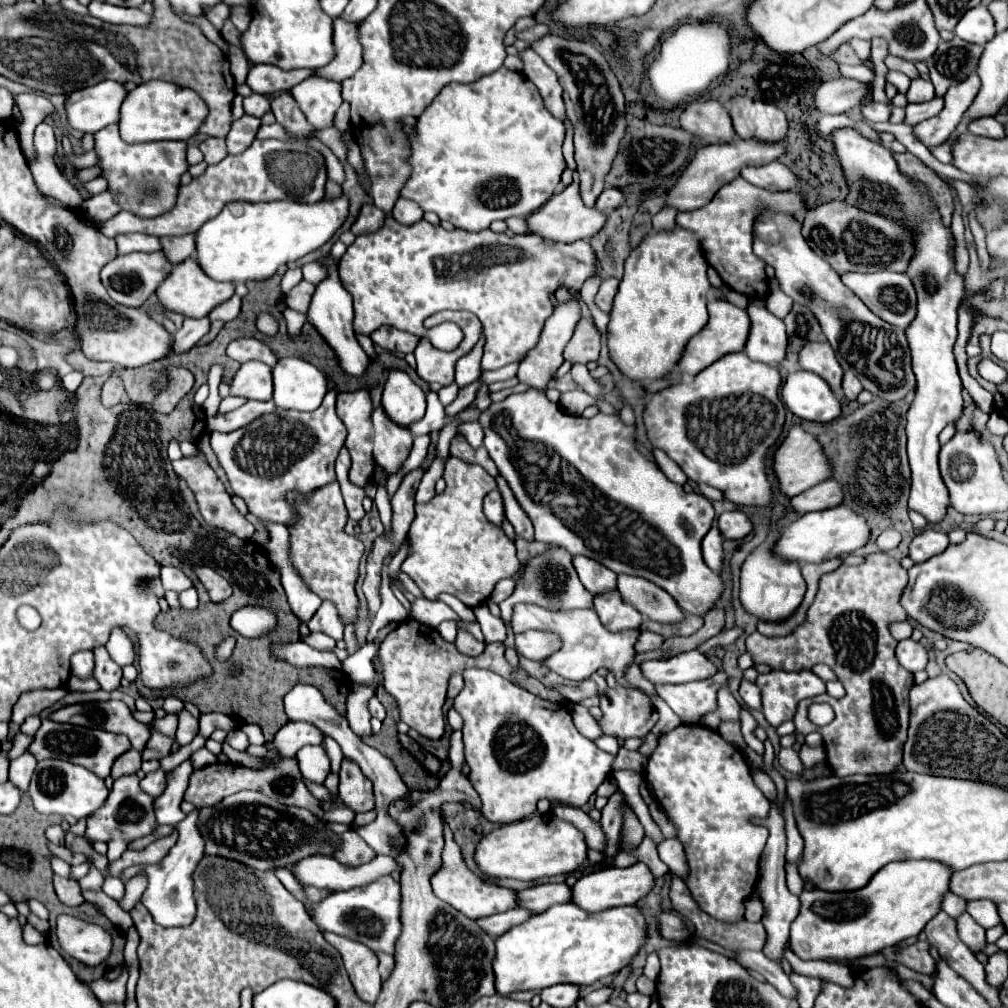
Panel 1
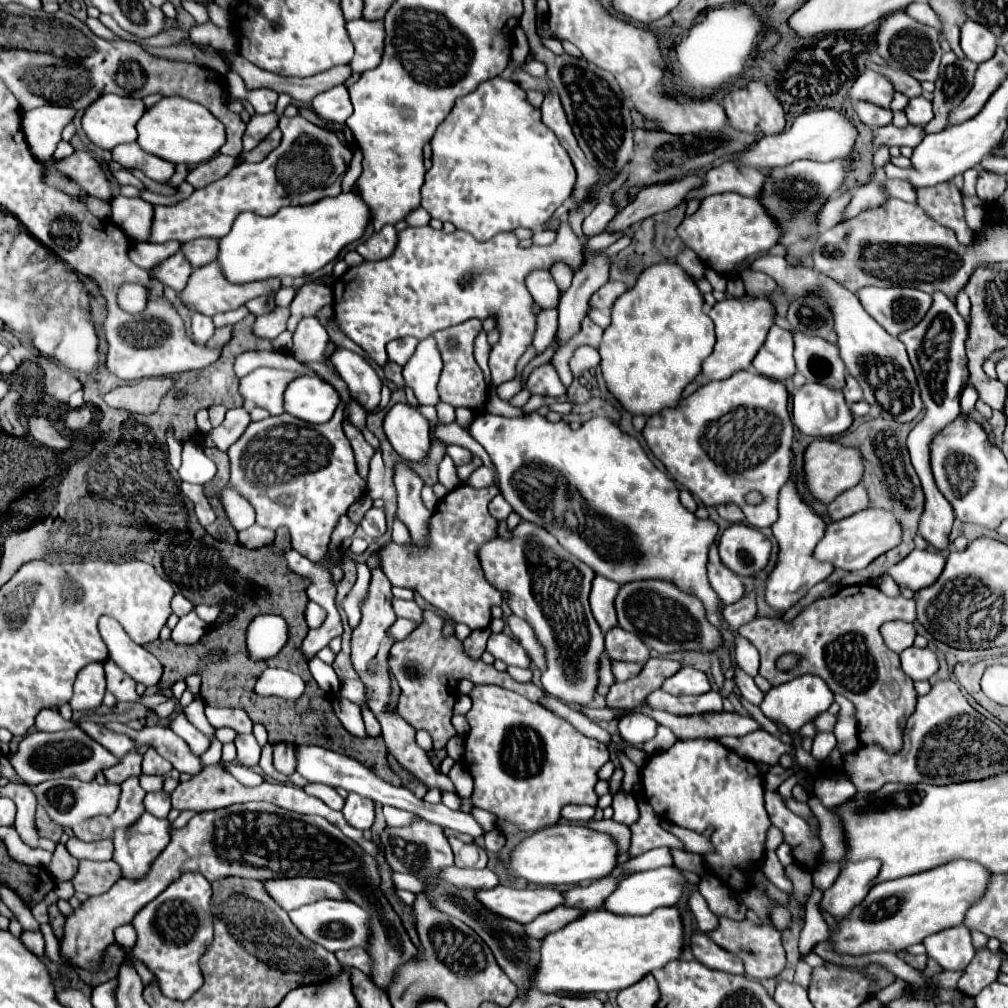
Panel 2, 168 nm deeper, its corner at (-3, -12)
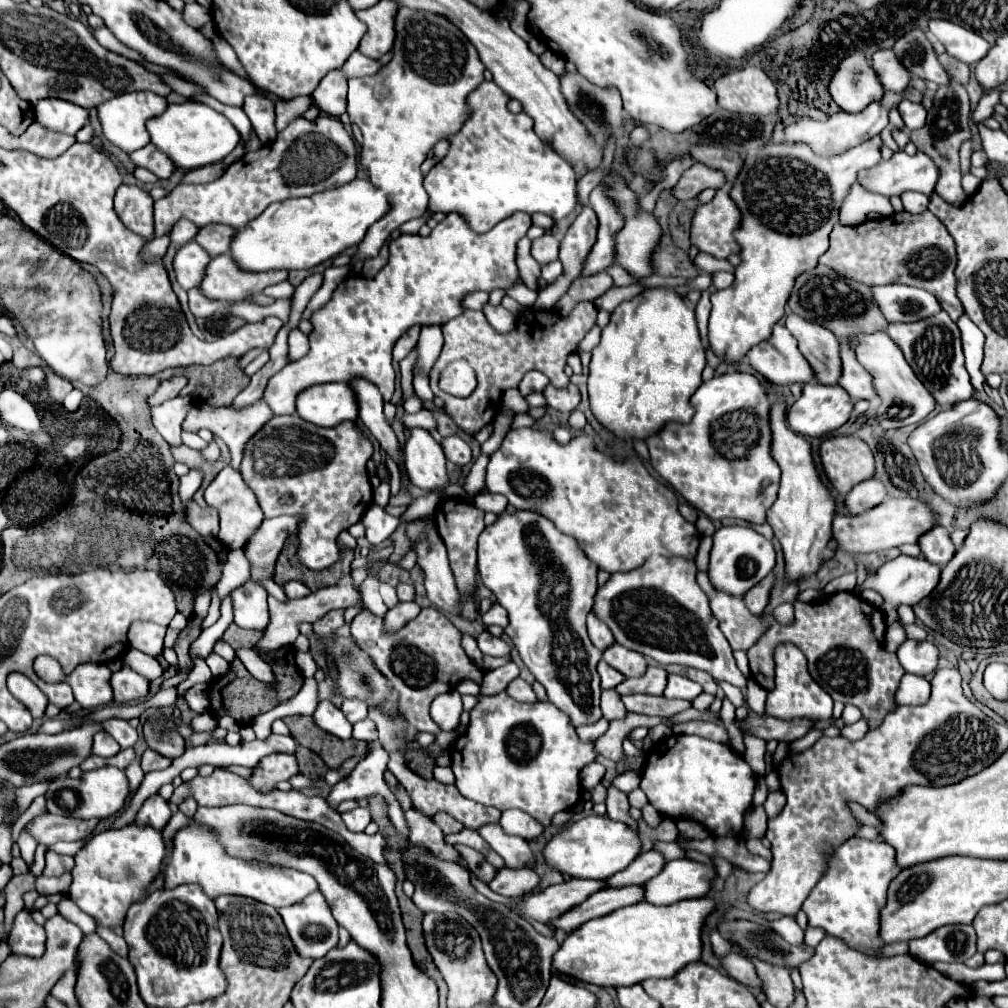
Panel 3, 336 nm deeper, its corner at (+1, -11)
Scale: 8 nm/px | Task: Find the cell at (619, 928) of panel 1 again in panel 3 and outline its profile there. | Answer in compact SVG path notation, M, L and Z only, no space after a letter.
M710 897L702 899L686 899L672 905L652 905L646 901L622 907L610 915L586 921L582 927L572 931L560 949L554 953L552 967L560 973L578 977L582 981L600 985L600 987L620 987L620 985L636 985L646 979L672 977L688 963L700 961L702 953L702 927L706 917L716 909L716 901Z

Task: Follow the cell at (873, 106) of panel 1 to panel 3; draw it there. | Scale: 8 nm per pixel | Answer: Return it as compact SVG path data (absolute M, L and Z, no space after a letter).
M862 51L844 57L834 71L828 91L846 113L858 113L872 101L882 99L882 83Z

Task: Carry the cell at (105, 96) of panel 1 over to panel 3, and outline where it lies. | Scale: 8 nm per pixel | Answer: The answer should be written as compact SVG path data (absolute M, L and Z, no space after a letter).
M136 91L136 93L126 93L120 95L116 99L110 99L106 103L102 103L102 107L98 107L98 117L102 121L102 129L104 129L104 137L118 145L122 151L132 153L138 147L144 147L150 143L150 135L146 131L146 121L152 117L158 117L166 111L168 101L166 97L160 97L152 91Z

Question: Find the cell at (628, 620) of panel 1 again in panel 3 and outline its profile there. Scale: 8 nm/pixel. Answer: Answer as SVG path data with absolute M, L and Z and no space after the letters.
M614 645L614 647L608 647L602 655L602 659L614 667L616 671L620 671L624 677L642 677L646 673L646 659L642 655L638 655L636 651L630 651L622 645Z

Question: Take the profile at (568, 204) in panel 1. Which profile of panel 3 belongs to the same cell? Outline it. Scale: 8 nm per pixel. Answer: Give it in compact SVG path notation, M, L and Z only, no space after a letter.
M694 163L688 171L684 171L684 175L680 177L672 195L678 201L686 201L686 199L698 197L708 187L720 189L720 187L724 187L724 183L726 183L726 177L722 171L716 171L704 163Z

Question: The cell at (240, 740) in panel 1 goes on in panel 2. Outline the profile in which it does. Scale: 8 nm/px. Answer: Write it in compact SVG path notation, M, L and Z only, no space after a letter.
M238 734L236 740L236 750L238 750L238 762L242 766L258 766L258 760L260 760L260 746L254 738L254 734Z

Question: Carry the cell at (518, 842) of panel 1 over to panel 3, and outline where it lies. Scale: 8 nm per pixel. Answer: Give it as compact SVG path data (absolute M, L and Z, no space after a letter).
M590 815L574 821L572 825L564 827L544 849L544 855L552 867L568 877L582 877L582 879L608 879L610 875L624 871L638 855L642 853L640 833L634 827L612 821L606 815Z

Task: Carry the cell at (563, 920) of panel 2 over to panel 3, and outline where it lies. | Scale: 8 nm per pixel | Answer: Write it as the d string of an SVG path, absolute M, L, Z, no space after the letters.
M624 885L624 887L606 887L592 897L588 897L580 907L568 911L562 915L558 921L552 923L554 929L564 929L564 931L574 931L580 925L584 925L590 919L604 917L620 907L640 903L644 897L642 885Z

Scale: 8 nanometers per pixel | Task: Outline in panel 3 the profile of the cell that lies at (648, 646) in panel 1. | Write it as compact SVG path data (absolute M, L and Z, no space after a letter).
M598 663L598 675L602 679L602 689L614 689L618 683L622 683L626 677L624 675L618 675L618 671L610 669L610 665L606 663Z

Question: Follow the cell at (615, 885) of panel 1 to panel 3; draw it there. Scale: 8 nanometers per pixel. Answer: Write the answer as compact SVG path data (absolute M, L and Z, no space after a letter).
M692 859L668 861L666 867L650 879L644 889L644 899L654 905L670 905L682 899L706 897L716 879L716 869Z

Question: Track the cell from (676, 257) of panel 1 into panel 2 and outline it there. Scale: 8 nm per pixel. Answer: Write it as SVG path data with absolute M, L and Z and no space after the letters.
M674 262L652 264L638 276L634 288L624 292L614 302L612 324L604 330L600 344L600 366L608 390L620 400L620 404L630 414L652 416L666 406L678 404L684 386L690 384L694 376L700 372L700 364L712 352L714 344L714 324L710 316L704 312L704 298L694 278L680 264Z

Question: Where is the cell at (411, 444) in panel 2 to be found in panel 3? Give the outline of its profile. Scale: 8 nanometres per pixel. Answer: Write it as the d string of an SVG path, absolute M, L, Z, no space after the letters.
M410 429L412 435L404 445L404 465L410 481L422 491L440 493L440 501L446 499L444 487L448 483L446 457L438 441L424 429Z

